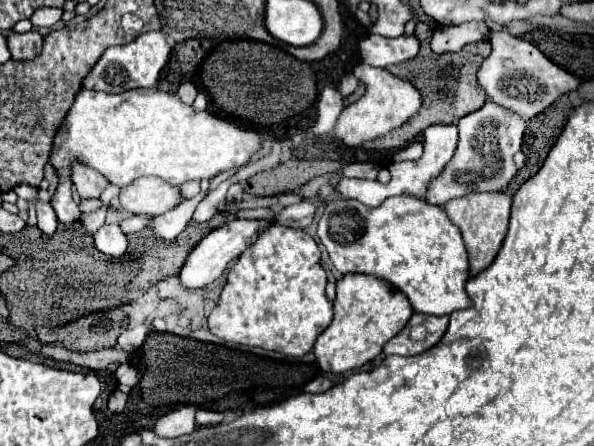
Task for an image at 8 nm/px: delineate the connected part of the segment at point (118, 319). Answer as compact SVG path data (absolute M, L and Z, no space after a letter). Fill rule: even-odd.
M120 308L82 316L58 330L54 330L56 342L72 352L94 352L116 346L116 338L126 328L128 316Z

